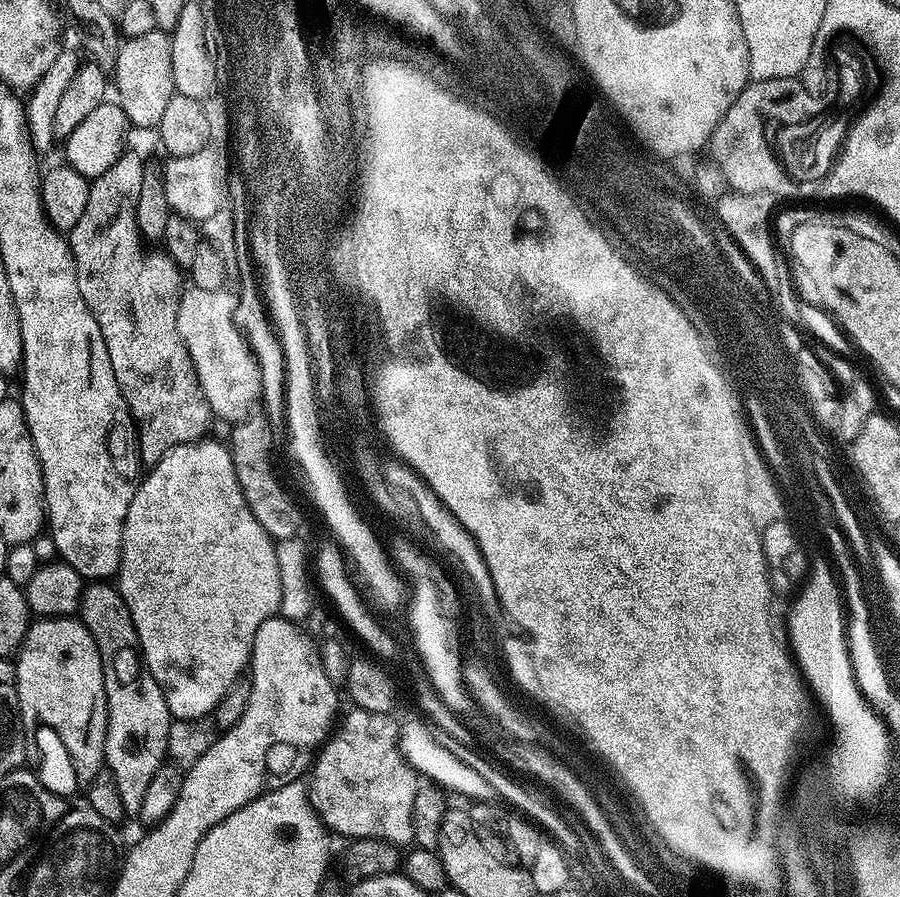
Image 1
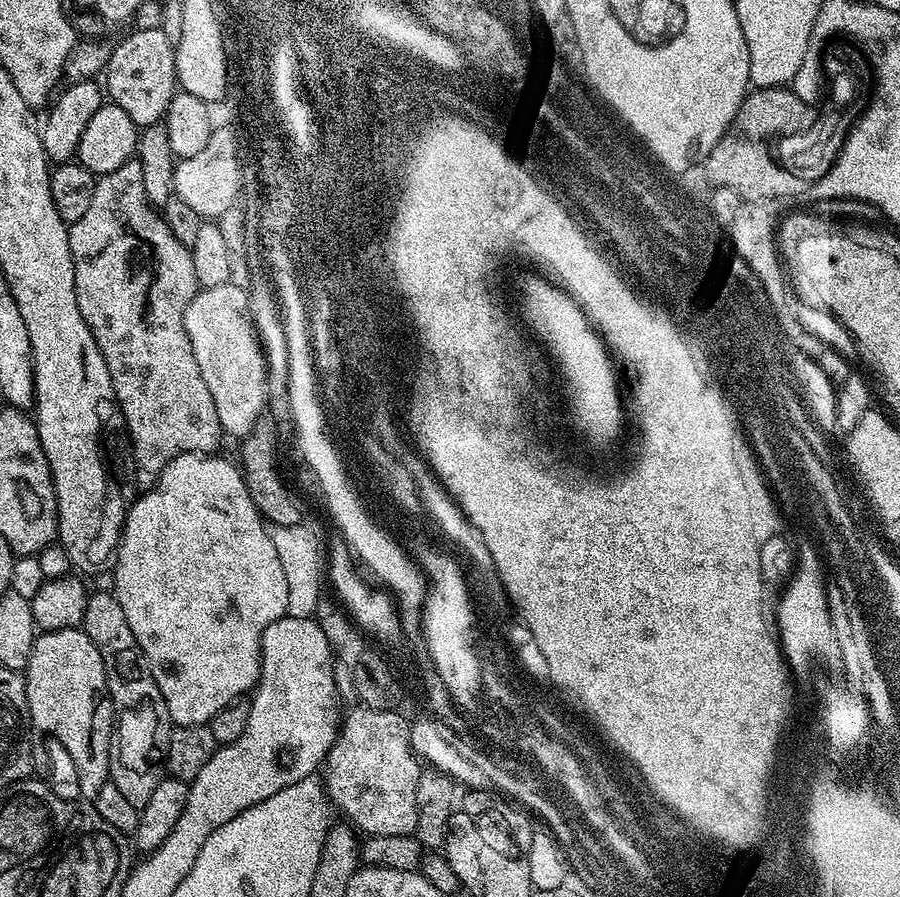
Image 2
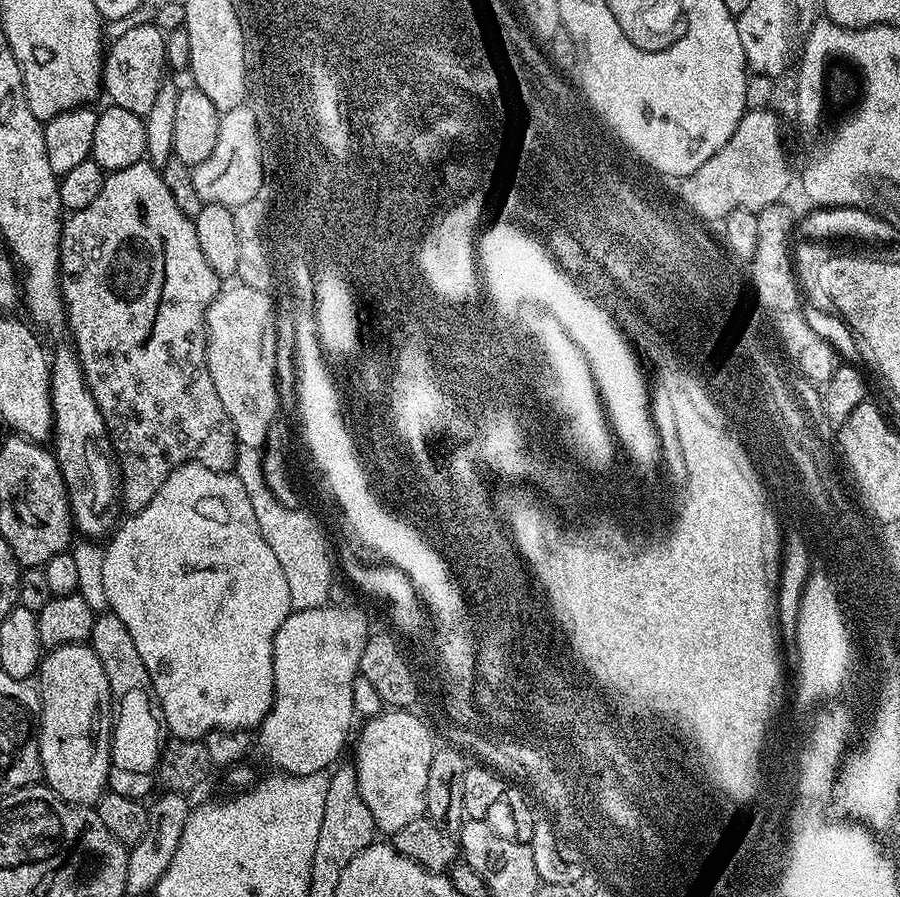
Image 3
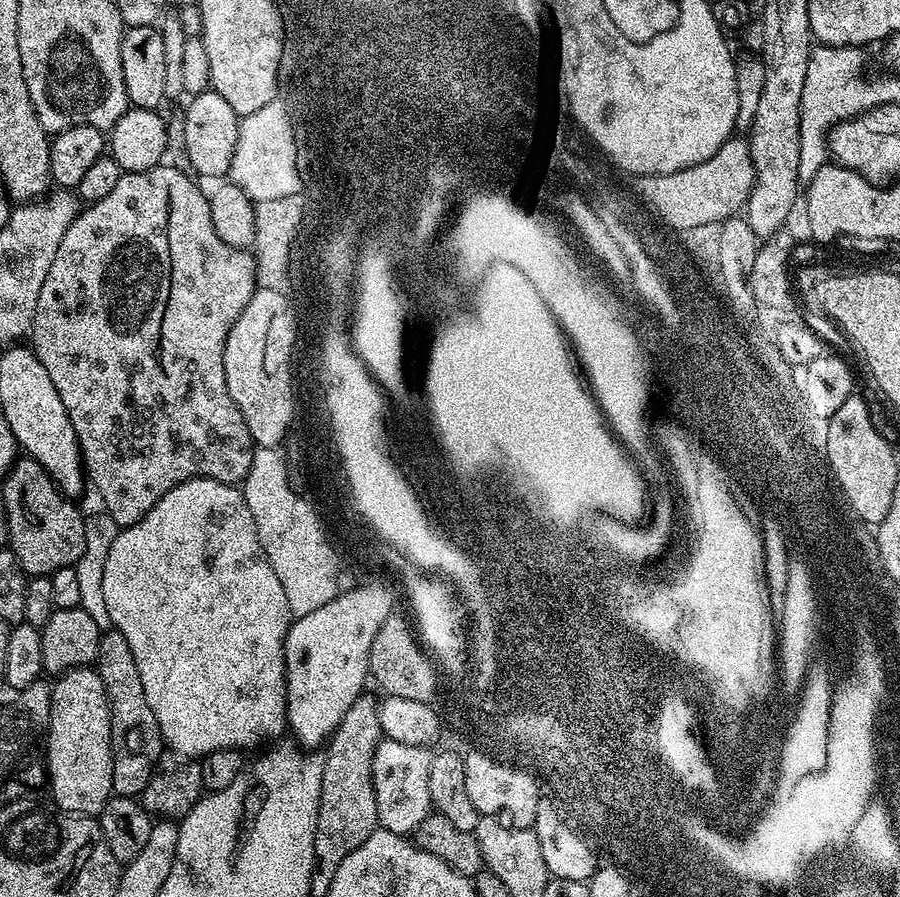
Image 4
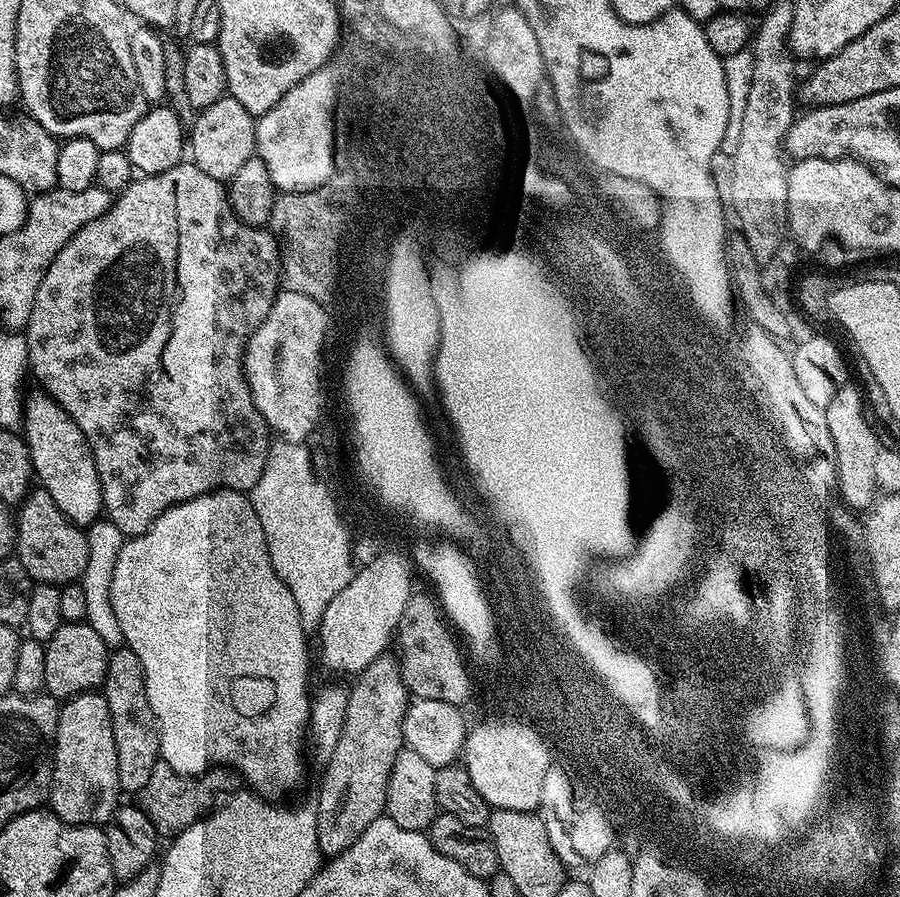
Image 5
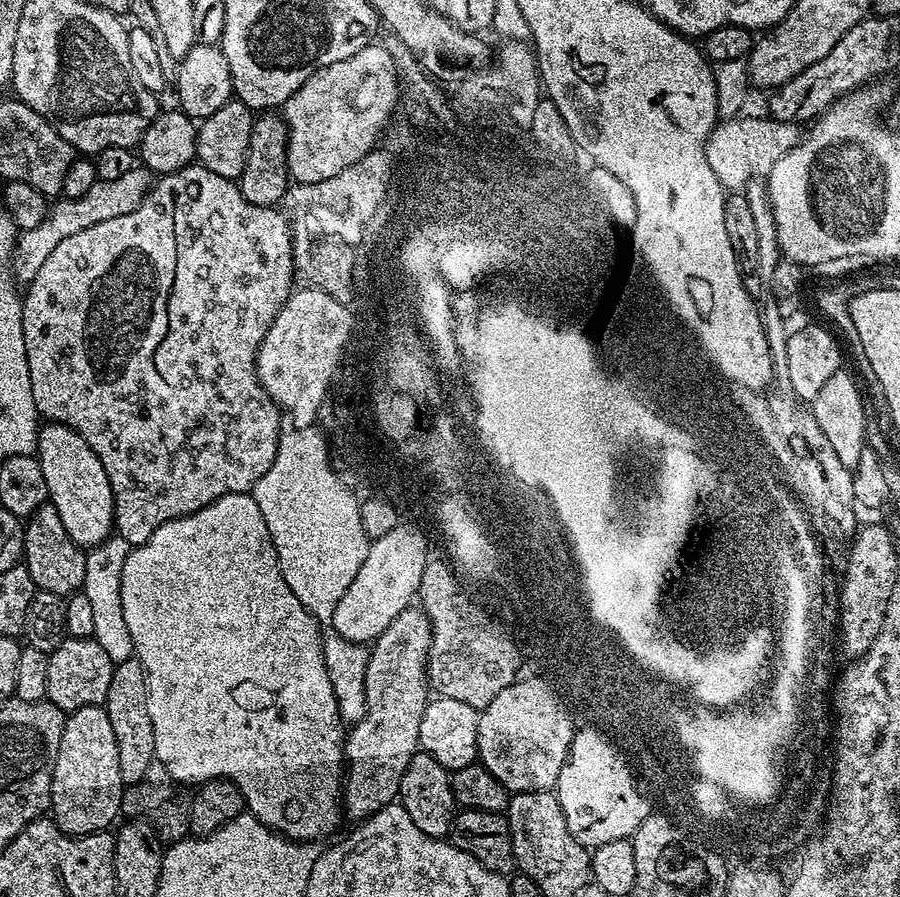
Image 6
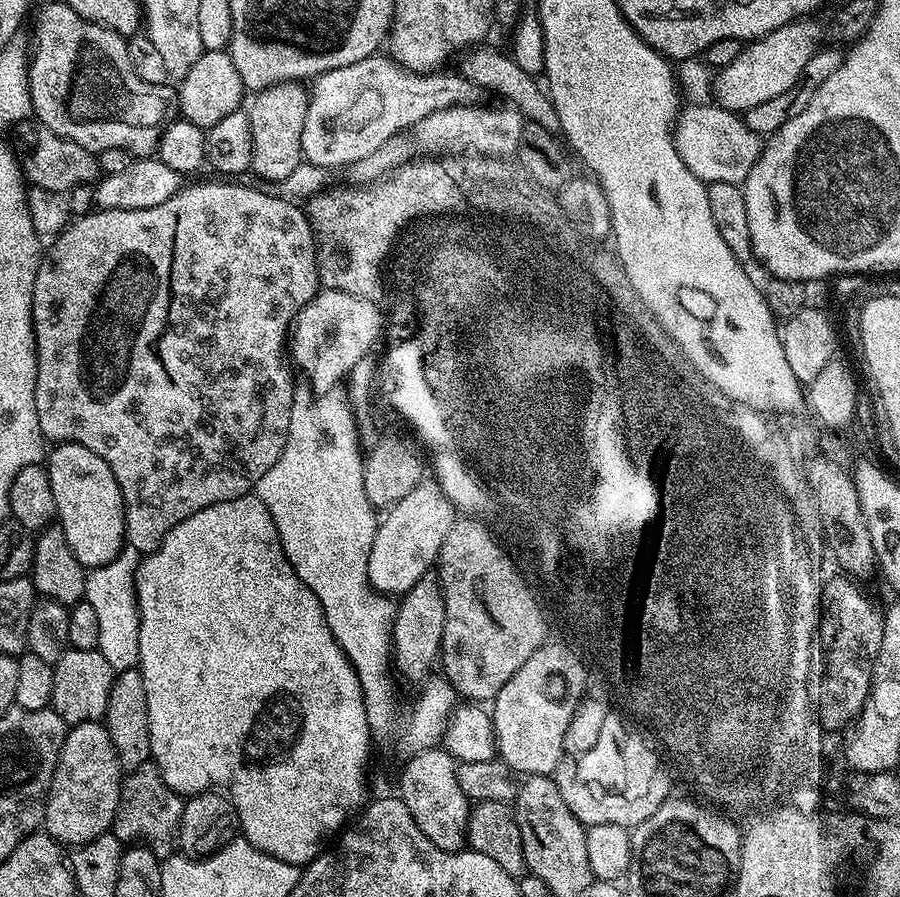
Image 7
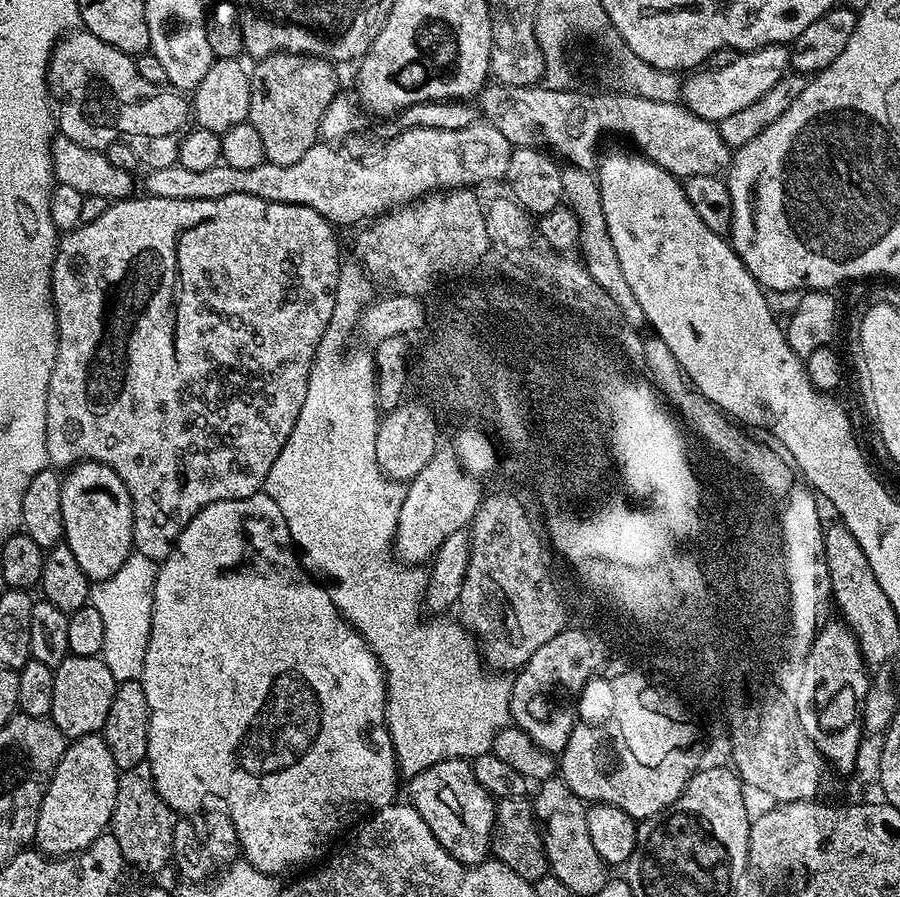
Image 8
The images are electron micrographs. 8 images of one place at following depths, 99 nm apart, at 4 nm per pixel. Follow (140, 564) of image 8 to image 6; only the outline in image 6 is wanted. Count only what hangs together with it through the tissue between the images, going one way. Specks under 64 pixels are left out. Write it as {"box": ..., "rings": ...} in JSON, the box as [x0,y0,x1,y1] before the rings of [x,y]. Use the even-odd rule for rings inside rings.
{"box":[82,534,134,665],"rings":[[[113,534],[107,536],[86,555],[86,578],[82,590],[90,601],[91,612],[94,617],[94,634],[91,639],[96,640],[98,646],[102,646],[102,650],[106,650],[106,654],[110,654],[113,665],[133,659],[134,656],[130,630],[126,626],[126,617],[122,614],[122,566],[126,566],[126,558],[132,552],[133,547],[133,544],[126,542],[126,538],[122,538],[119,534]]]}

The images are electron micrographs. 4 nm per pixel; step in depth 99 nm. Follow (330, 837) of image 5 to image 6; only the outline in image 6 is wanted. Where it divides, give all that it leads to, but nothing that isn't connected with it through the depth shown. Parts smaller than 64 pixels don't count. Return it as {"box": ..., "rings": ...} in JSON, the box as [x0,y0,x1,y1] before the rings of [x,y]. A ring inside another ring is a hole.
{"box":[342,606,432,822],"rings":[[[409,606],[394,618],[371,645],[366,666],[366,714],[361,720],[351,725],[346,736],[344,757],[346,771],[342,776],[342,808],[352,822],[363,822],[387,804],[399,797],[402,774],[406,774],[406,766],[416,757],[421,747],[419,727],[422,724],[423,712],[430,701],[430,685],[428,683],[428,655],[432,641],[430,618],[419,606]]]}

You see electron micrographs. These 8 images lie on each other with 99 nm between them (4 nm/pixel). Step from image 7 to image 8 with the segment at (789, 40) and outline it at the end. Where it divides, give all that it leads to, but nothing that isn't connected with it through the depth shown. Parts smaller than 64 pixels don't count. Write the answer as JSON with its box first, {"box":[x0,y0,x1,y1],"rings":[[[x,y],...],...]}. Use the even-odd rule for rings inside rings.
{"box":[683,44,790,122],"rings":[[[768,44],[755,52],[738,54],[730,66],[705,67],[696,70],[683,81],[683,103],[698,118],[719,122],[758,101],[772,86],[785,76],[790,68],[790,52],[783,44]]]}

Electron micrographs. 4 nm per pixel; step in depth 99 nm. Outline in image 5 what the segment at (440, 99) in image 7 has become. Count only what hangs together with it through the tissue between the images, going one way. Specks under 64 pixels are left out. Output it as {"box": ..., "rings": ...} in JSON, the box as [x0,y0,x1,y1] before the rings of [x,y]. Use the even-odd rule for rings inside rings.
{"box":[256,67,336,193],"rings":[[[331,67],[302,78],[256,121],[256,156],[273,188],[281,193],[314,191],[333,179],[332,111],[336,108],[336,76]]]}

